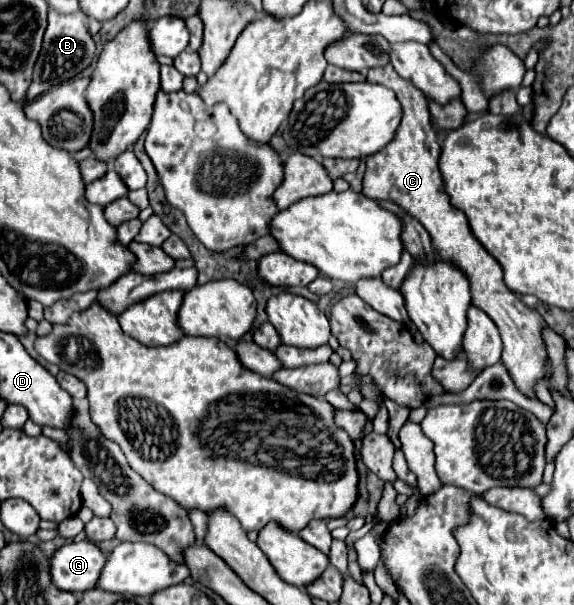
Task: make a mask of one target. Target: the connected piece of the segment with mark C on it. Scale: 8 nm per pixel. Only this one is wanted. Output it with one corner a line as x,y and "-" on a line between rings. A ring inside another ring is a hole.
391,64
383,68
371,68
367,72
367,80
383,84
395,92
397,100
403,106
403,118
391,144
365,158
367,172
363,178
361,194
381,202
393,202
425,226
439,258
455,264
467,276
473,306
483,310
497,324
503,340
501,360
511,372
515,386
523,388
527,396
535,396
533,384
537,378
543,378
543,356
547,356
541,340
541,328
545,326
545,320
535,310
527,308
515,292
507,290
499,262
495,262
495,258
487,250
483,250
483,244
479,244
479,240
475,240
467,224
467,216
459,208
453,208
447,192
443,190
443,176
439,172
441,146
437,142
437,132
433,130
429,120
427,98
409,80
401,78
395,68
391,68

